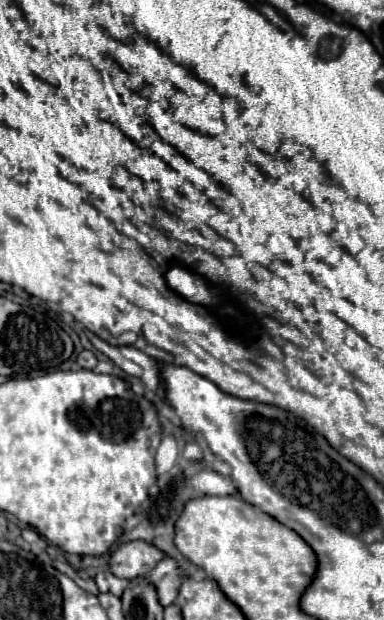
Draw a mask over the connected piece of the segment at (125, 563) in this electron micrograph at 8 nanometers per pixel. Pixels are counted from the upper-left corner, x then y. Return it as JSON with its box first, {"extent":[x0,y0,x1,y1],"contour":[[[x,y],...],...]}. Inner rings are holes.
{"extent":[105,541,163,579],"contour":[[[129,541],[121,543],[115,551],[109,553],[105,569],[117,577],[135,579],[149,573],[149,569],[153,569],[153,565],[157,565],[157,561],[163,557],[163,551],[145,541]]]}

